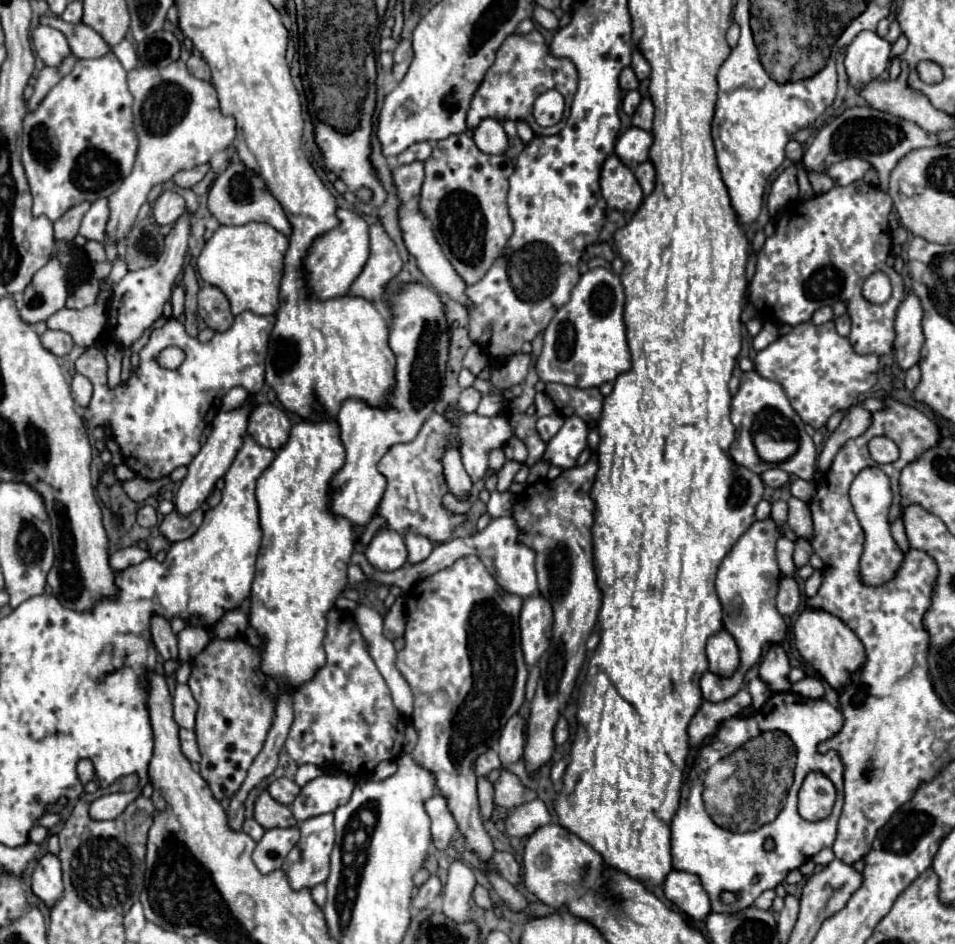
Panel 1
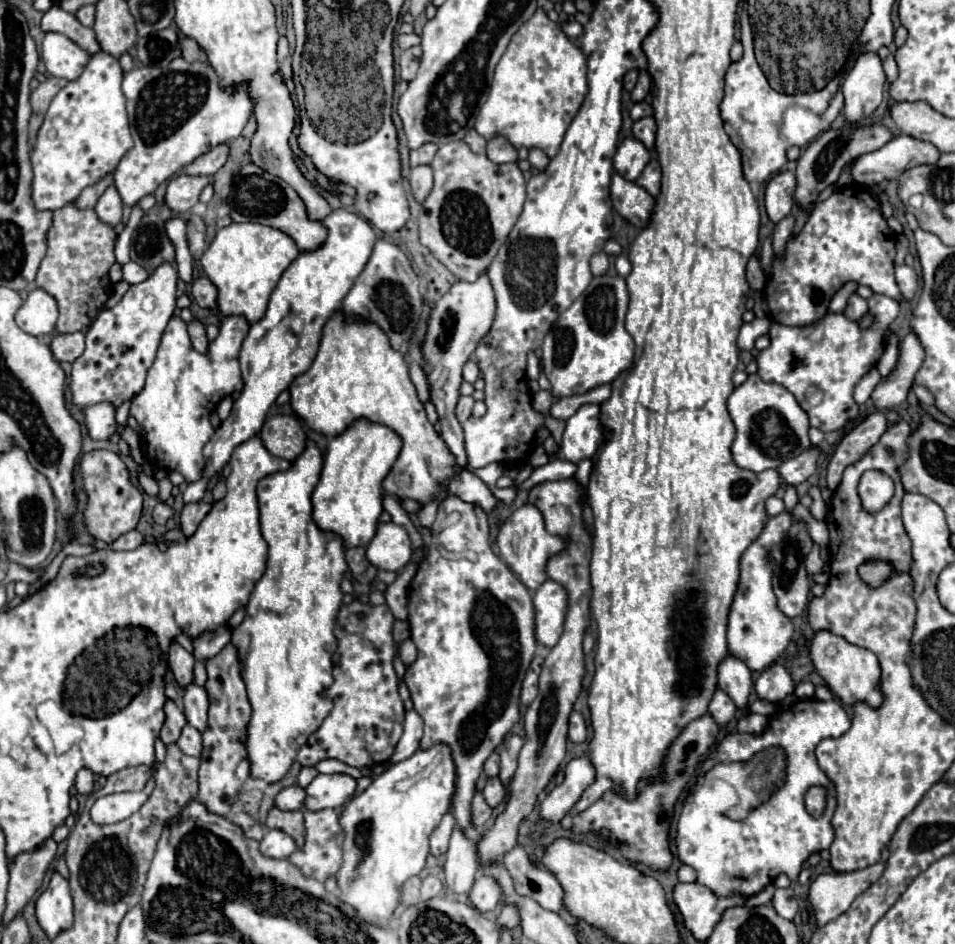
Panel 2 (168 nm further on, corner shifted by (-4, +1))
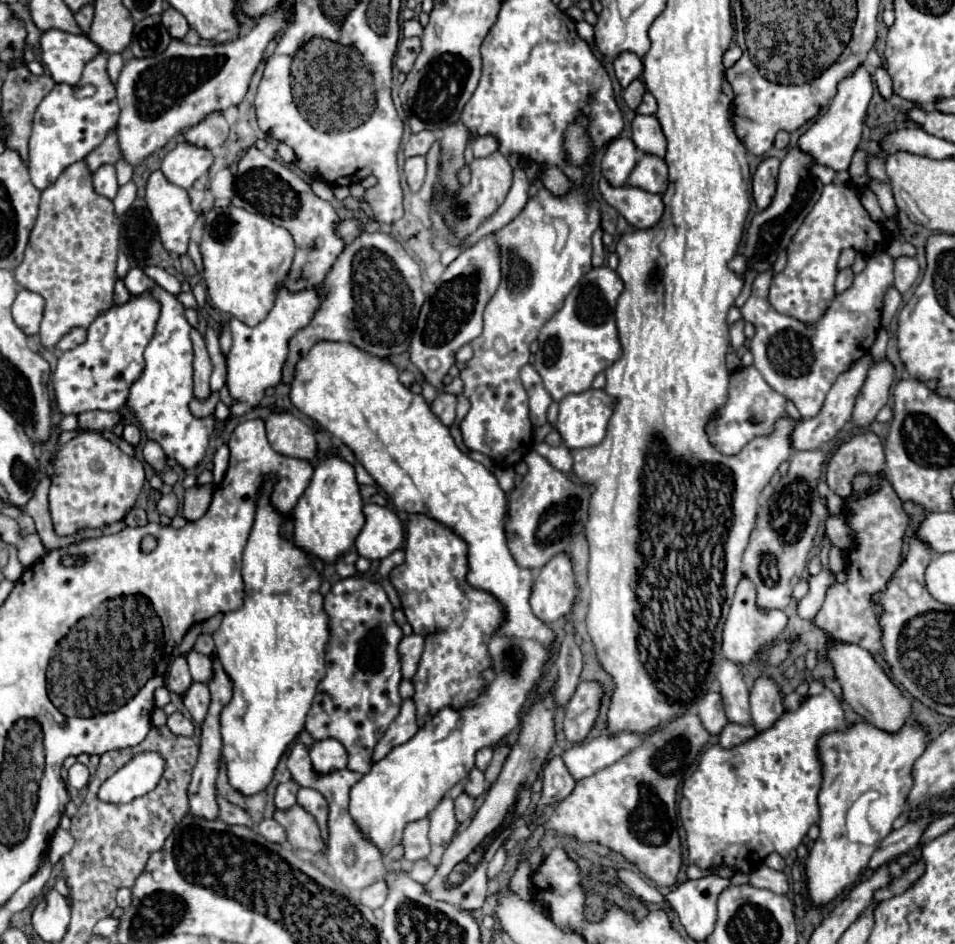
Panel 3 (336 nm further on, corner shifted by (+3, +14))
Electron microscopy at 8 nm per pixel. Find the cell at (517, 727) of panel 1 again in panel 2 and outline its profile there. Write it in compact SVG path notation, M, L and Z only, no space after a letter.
M512 734L506 742L502 742L498 746L498 754L500 754L500 780L504 784L510 784L516 768L518 768L518 752L524 744L524 738L518 734Z

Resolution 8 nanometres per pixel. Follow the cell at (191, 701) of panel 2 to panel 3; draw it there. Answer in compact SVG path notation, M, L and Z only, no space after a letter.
M193 683L189 687L189 691L183 697L183 703L187 707L187 711L191 713L195 723L203 723L207 709L209 709L209 689L203 683Z

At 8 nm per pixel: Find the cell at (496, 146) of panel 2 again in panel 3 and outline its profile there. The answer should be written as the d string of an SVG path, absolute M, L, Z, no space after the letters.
M491 135L475 137L475 141L473 141L473 155L475 155L475 157L487 157L487 155L495 153L497 147L499 147L499 145L497 145L495 137L491 137Z

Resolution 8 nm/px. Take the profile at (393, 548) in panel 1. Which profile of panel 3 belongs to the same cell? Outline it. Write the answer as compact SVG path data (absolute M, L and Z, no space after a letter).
M367 503L363 507L363 513L365 513L365 527L361 529L355 541L355 549L361 557L369 561L385 559L403 545L405 539L403 525L393 509Z

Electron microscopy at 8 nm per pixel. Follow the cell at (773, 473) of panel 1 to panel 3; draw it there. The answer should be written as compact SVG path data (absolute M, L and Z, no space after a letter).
M867 353L867 357L861 357L859 361L855 361L855 365L851 365L851 369L847 369L847 373L841 373L839 375L839 381L835 381L835 385L827 393L827 399L823 403L823 409L815 417L805 419L805 421L801 421L801 425L795 427L795 431L791 435L793 449L797 449L797 451L817 449L817 447L821 447L823 443L827 443L829 439L833 439L841 431L841 427L851 417L851 411L853 411L853 405L855 405L855 397L859 395L859 391L861 391L861 387L865 383L867 371L871 369L871 365L875 365L875 359L871 357L871 353Z

